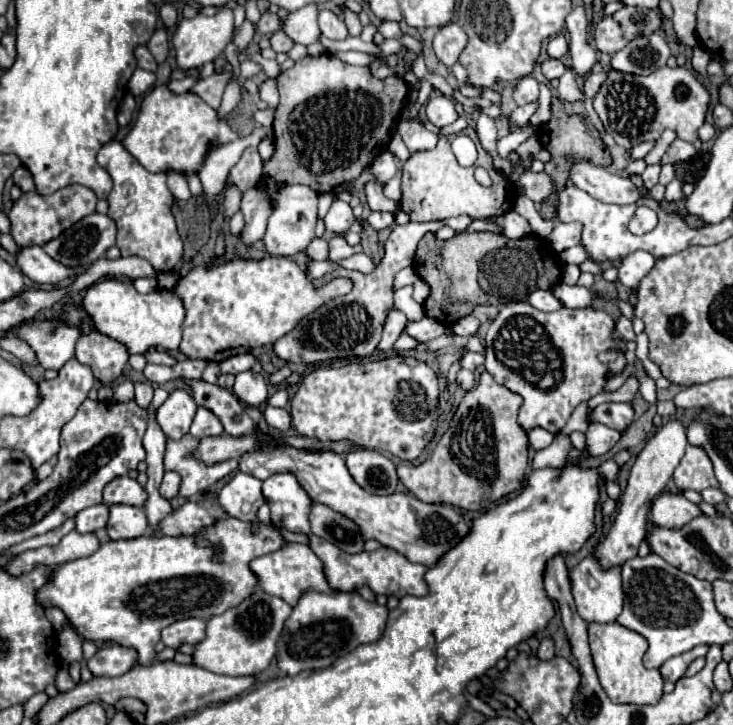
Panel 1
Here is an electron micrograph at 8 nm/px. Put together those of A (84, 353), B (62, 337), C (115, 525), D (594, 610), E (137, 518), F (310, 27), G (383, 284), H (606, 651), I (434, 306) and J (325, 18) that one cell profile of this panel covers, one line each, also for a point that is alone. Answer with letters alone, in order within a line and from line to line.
A
B
C E
D
F
G
H
I
J

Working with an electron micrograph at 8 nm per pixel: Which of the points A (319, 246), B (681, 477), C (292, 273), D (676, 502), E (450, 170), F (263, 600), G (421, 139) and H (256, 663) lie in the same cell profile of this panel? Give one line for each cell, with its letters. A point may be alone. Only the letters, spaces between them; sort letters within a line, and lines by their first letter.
A
B
C
D
E
F H
G

